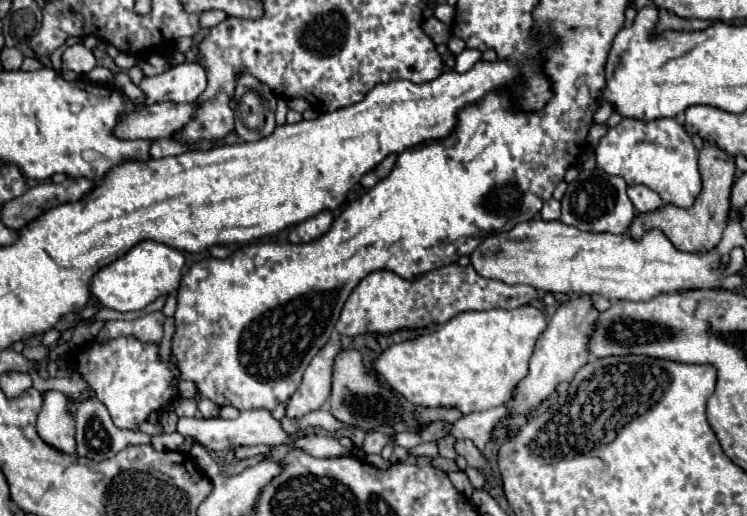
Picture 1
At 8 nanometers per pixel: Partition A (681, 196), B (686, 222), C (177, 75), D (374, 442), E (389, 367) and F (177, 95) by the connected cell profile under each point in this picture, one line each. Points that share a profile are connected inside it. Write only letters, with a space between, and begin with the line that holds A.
A
B
C F
D
E

